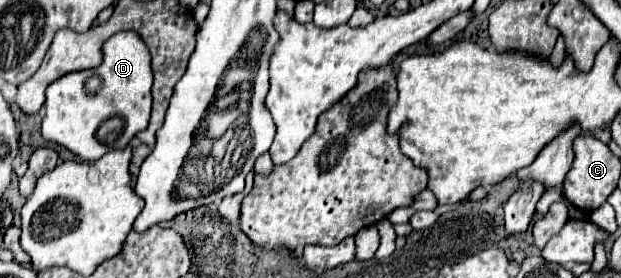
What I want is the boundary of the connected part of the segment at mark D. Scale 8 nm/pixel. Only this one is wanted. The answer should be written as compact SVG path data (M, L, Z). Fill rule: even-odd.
M118 32L110 40L114 42L104 44L104 58L98 68L62 76L46 90L44 140L68 148L84 162L94 162L110 150L124 148L136 132L148 126L150 118L153 71L146 44L136 32Z

